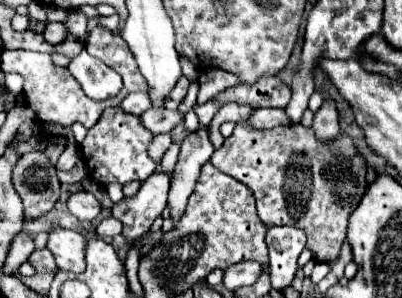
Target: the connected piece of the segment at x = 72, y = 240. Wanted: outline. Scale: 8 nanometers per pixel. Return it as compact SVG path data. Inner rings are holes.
M52 225L48 233L48 243L46 247L52 251L56 265L60 269L70 269L70 271L84 271L86 261L84 261L84 247L86 241L78 231L64 229L60 225Z

